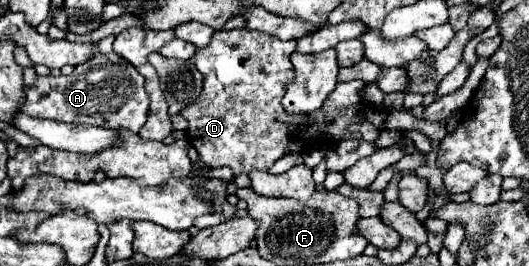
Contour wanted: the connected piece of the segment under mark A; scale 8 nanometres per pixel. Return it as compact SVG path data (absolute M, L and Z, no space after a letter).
M113 36L99 40L99 52L87 62L79 64L69 76L37 78L37 86L25 88L27 102L23 104L23 114L67 124L95 124L139 132L149 110L149 98L143 86L145 80L139 76L133 64L113 52L113 40Z

